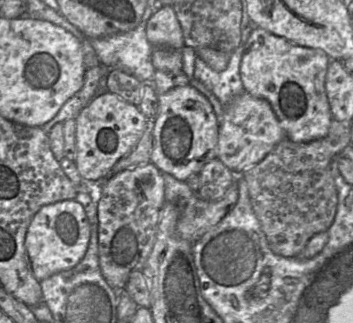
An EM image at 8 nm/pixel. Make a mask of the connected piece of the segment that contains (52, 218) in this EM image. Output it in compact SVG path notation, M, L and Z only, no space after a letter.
M63 200L41 207L30 222L24 242L34 277L42 281L76 266L86 254L90 237L91 227L81 203Z

